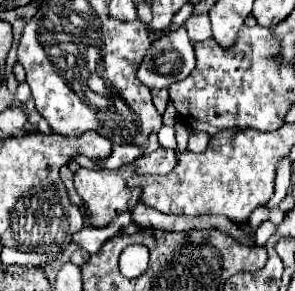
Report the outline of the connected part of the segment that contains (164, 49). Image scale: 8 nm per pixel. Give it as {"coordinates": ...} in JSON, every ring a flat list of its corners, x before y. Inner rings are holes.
{"coordinates":[[180,26,152,42,138,68,138,78,152,90,168,88,170,84,186,78,194,70,194,62,192,42,186,28]]}

